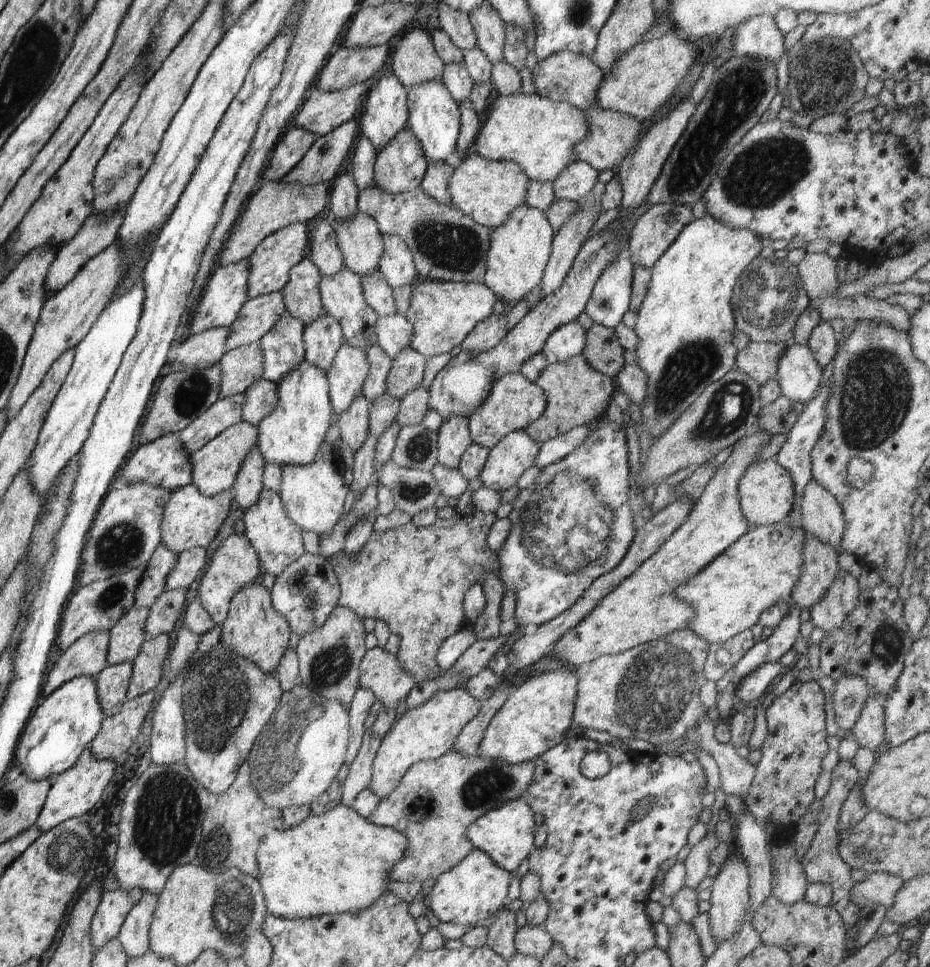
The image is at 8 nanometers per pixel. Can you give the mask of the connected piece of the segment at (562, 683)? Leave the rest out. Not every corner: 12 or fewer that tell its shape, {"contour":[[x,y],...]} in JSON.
{"contour":[[577,676],[527,679],[490,721],[478,756],[517,765],[565,739]]}

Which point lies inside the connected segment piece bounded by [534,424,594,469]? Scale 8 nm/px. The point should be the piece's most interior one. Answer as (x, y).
(552, 450)

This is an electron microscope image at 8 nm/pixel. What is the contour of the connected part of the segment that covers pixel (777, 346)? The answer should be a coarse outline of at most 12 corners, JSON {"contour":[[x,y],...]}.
{"contour":[[749,342],[736,369],[760,386],[777,378],[785,343]]}

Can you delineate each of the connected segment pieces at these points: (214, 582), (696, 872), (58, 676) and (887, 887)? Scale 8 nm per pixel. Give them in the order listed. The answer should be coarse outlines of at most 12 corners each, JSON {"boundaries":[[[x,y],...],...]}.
{"boundaries":[[[244,534],[213,552],[198,599],[215,624],[229,600],[261,580],[260,558]],[[715,833],[692,846],[684,861],[686,887],[696,891],[711,865]],[[109,631],[81,636],[56,660],[41,697],[108,666]],[[867,873],[851,888],[852,903],[878,902],[889,909],[903,880]]]}

